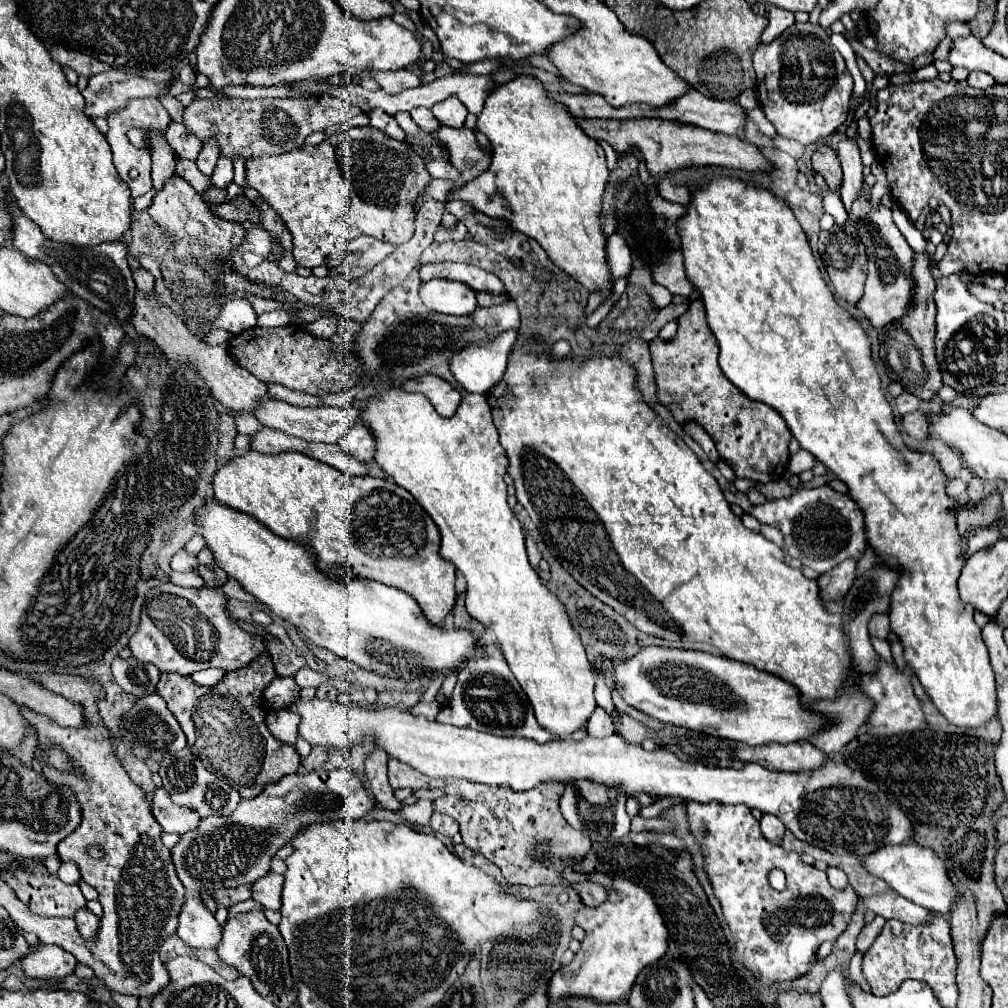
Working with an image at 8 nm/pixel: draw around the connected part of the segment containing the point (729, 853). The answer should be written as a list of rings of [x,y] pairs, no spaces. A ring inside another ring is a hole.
[[[687,803],[687,823],[695,843],[701,847],[705,873],[711,881],[715,899],[721,903],[723,917],[733,935],[733,947],[739,961],[747,967],[749,973],[761,985],[773,985],[783,981],[795,981],[807,975],[817,963],[817,949],[823,941],[835,941],[851,921],[853,911],[857,909],[859,897],[851,887],[845,891],[837,891],[829,885],[827,875],[813,865],[807,865],[799,859],[797,853],[785,851],[783,847],[771,845],[759,829],[759,821],[751,815],[747,805],[721,805],[721,803]],[[707,825],[709,835],[703,837],[701,829]],[[773,869],[781,869],[787,875],[787,889],[783,893],[775,891],[769,885],[769,873]]]

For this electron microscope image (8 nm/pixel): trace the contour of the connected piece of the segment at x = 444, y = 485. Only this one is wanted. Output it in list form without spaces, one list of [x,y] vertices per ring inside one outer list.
[[[383,373],[373,377],[373,383],[377,393],[369,401],[367,411],[363,411],[363,423],[367,423],[377,437],[375,463],[397,485],[405,487],[439,527],[441,557],[451,561],[467,579],[469,615],[495,633],[513,675],[533,705],[539,725],[553,737],[571,737],[589,721],[597,707],[593,695],[595,673],[591,673],[585,647],[581,645],[579,635],[565,613],[565,607],[541,583],[539,575],[527,561],[523,527],[507,507],[507,485],[503,477],[507,473],[509,461],[505,449],[499,445],[497,429],[491,423],[487,397],[467,395],[461,401],[457,413],[449,419],[443,419],[427,397],[419,393],[403,393],[399,387],[391,385]]]

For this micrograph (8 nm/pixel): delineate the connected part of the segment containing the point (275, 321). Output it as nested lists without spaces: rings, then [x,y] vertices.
[[[274,310],[257,317],[259,327],[282,327],[291,324],[291,316],[283,310]]]

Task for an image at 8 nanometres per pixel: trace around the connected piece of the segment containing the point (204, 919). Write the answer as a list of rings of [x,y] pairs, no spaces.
[[[199,897],[185,899],[179,915],[177,935],[185,945],[193,949],[217,949],[221,937],[221,925],[215,921],[213,913],[199,901]]]

